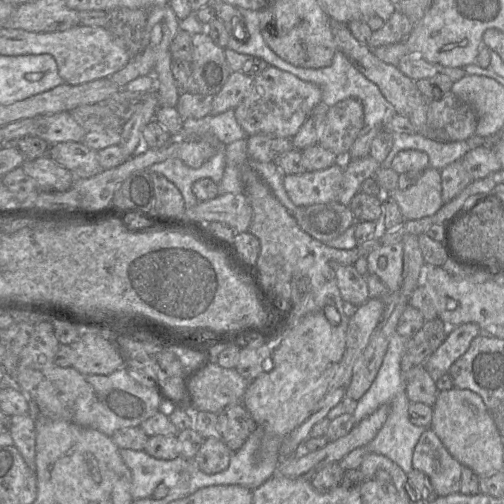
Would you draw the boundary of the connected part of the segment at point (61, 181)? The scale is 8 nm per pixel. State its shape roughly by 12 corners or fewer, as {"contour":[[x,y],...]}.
{"contour":[[49,155],[21,167],[40,191],[64,192],[74,175]]}

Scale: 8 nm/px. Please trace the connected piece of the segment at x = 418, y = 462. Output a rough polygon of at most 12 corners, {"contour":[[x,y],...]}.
{"contour":[[430,427],[412,464],[438,496],[460,492],[462,464]]}

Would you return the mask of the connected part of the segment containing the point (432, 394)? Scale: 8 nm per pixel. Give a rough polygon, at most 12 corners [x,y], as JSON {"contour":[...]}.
{"contour":[[423,364],[404,373],[411,402],[434,406],[438,389]]}

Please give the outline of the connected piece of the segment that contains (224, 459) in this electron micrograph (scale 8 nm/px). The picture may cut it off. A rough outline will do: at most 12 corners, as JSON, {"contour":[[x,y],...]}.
{"contour":[[209,437],[193,459],[203,472],[228,468],[232,453]]}

